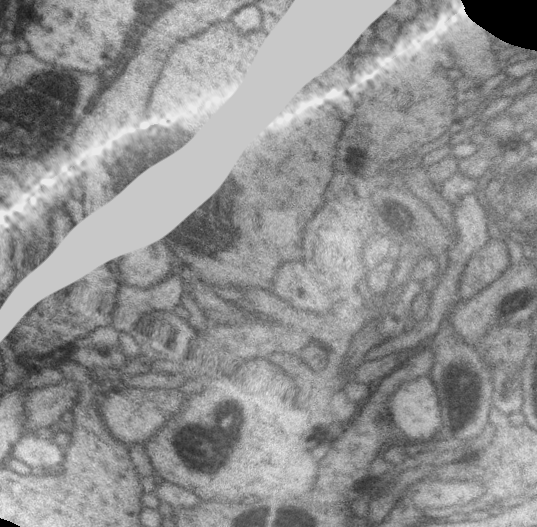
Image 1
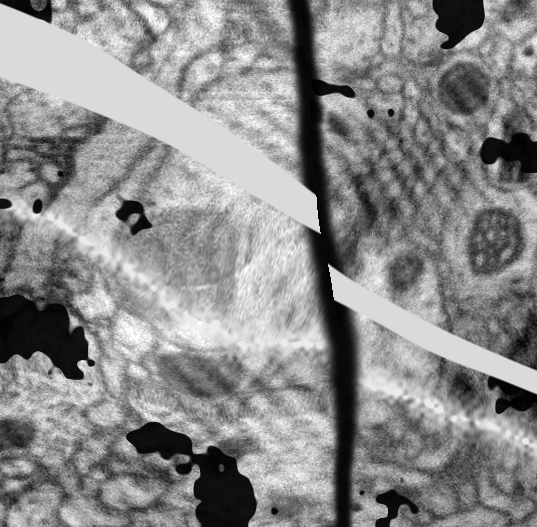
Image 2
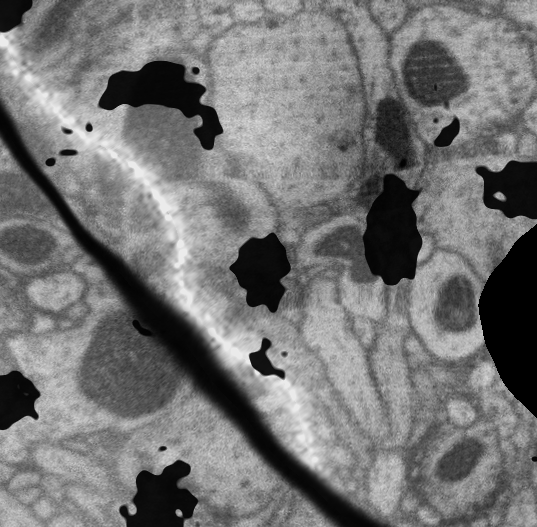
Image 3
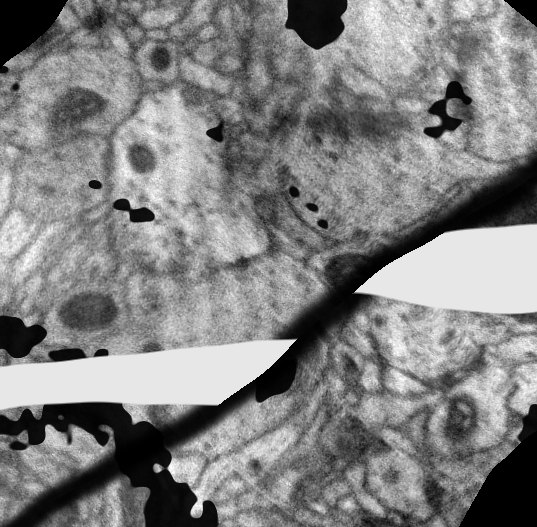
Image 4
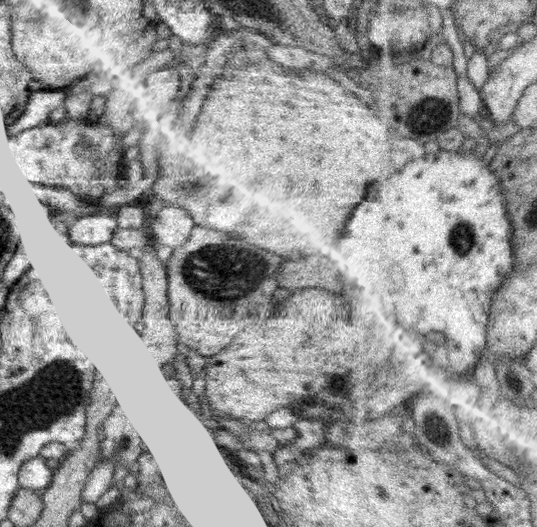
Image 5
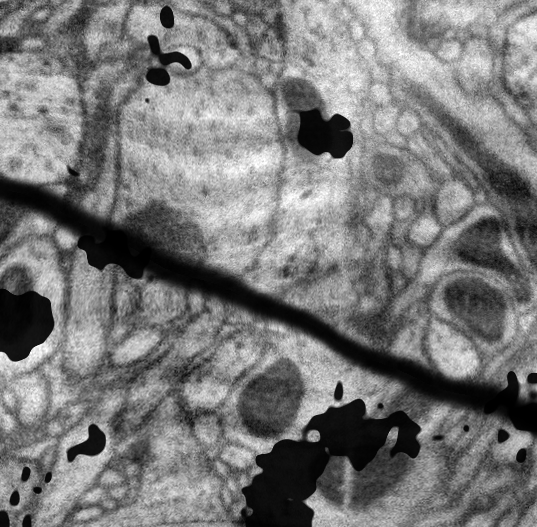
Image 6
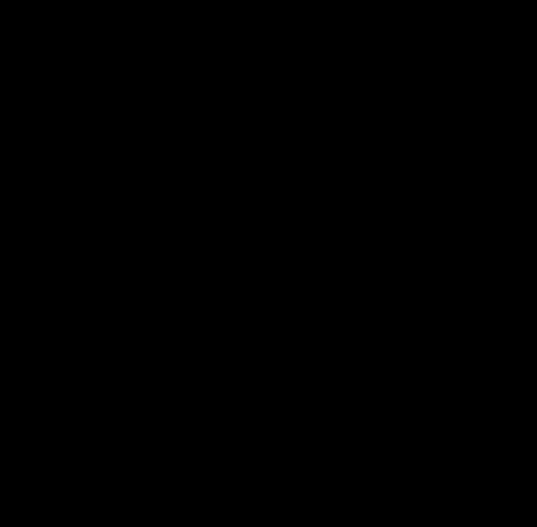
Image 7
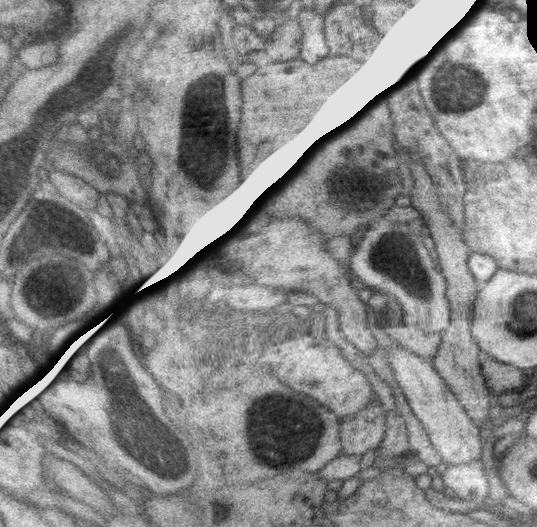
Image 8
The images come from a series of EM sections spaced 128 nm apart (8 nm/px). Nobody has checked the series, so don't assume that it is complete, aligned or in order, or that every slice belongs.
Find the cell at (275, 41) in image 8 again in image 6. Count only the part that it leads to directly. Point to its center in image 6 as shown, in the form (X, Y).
(143, 24)

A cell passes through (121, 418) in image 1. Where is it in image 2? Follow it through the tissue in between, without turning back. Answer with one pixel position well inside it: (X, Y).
(132, 491)

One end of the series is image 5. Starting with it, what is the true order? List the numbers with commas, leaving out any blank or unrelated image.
5, 4, 2, 1, 6, 8, 3

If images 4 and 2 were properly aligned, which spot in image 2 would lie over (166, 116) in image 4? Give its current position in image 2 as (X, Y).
(405, 357)

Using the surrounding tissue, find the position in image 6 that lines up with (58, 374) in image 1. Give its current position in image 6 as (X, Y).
(115, 401)

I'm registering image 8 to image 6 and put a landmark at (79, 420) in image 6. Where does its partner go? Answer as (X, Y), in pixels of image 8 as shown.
(461, 416)

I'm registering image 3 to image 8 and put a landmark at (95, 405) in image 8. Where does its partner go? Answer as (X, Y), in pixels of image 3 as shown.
(78, 355)

